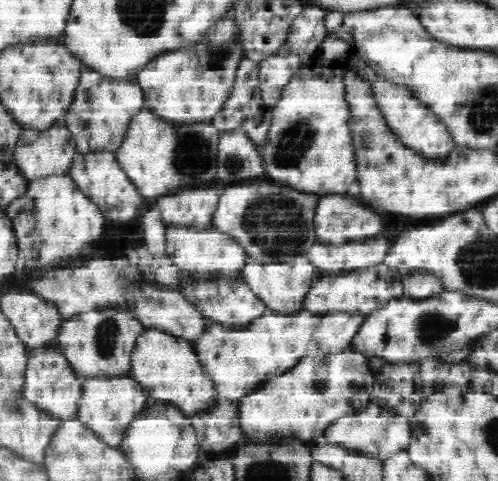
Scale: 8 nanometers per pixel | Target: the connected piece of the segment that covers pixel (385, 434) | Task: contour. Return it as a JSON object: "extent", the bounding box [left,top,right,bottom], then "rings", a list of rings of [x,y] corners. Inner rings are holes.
{"extent":[324,401,411,460],"rings":[[[371,401],[365,409],[355,411],[355,413],[347,413],[343,417],[338,417],[335,421],[331,421],[331,425],[324,429],[325,438],[331,443],[339,443],[345,447],[354,447],[360,449],[367,455],[378,457],[384,460],[391,451],[395,449],[408,449],[409,437],[411,437],[410,418],[406,415],[397,415],[397,411],[389,409],[389,407],[379,407]]]}

